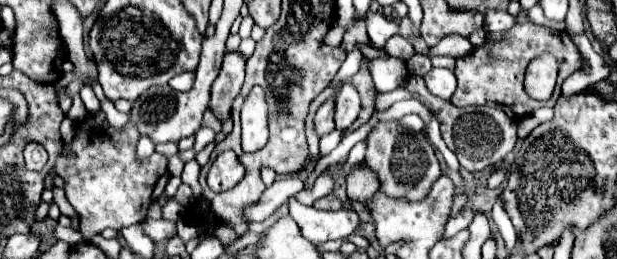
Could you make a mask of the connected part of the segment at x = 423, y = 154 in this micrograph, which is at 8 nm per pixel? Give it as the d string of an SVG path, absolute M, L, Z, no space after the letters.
M397 121L377 123L375 129L369 133L367 143L369 149L365 163L373 173L377 173L381 191L387 197L405 201L423 201L429 195L433 183L441 177L441 165L435 157L435 149L425 139L423 131L421 133L405 131L403 127L399 127Z

